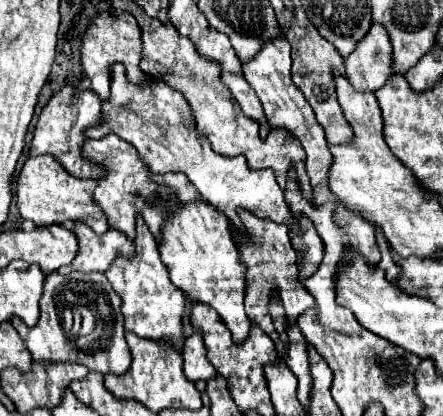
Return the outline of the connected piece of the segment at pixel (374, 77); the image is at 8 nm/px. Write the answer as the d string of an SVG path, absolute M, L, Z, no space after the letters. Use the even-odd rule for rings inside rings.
M372 24L362 44L344 58L350 84L360 92L376 92L396 72L392 70L392 44L380 24Z

